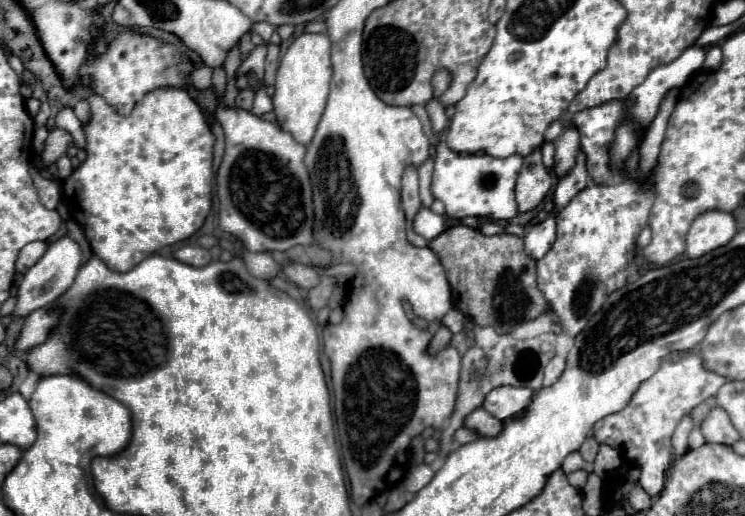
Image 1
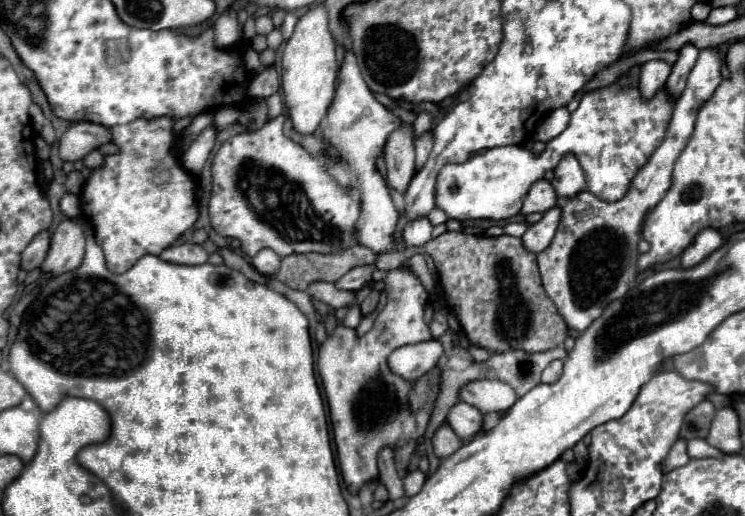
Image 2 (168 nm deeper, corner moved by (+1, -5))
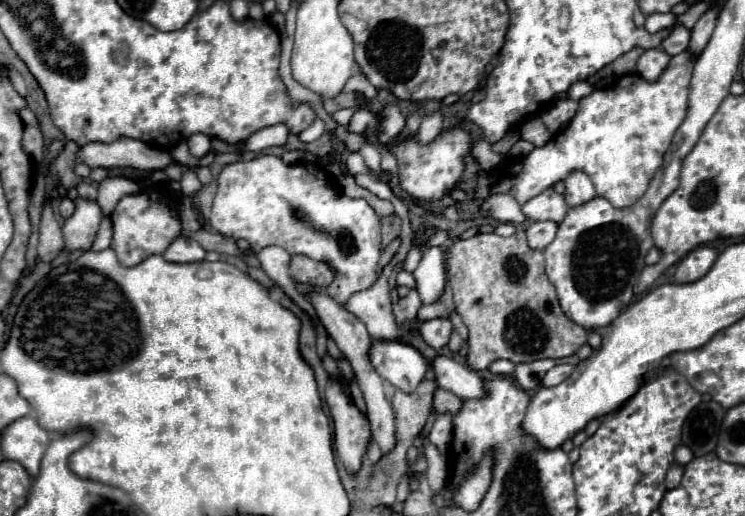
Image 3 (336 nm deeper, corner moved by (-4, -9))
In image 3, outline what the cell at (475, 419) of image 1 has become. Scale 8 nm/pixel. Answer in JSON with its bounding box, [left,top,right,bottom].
[433,387,461,413]

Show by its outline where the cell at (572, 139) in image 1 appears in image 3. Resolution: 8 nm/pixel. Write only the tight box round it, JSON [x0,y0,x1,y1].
[565,171,595,207]

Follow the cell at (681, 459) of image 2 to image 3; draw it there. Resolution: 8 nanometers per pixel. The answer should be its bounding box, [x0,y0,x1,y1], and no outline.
[665,465,683,489]

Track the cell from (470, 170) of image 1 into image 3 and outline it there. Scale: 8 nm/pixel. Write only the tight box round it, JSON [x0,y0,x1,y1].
[459,49,697,211]

